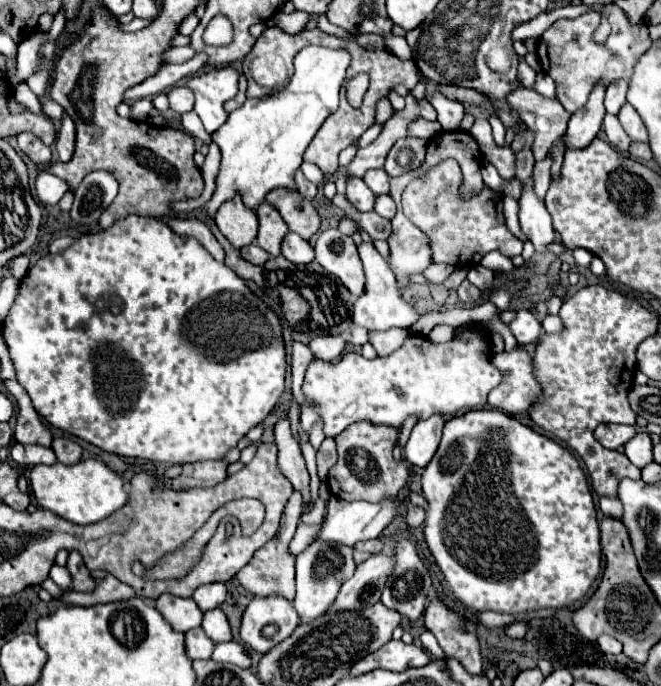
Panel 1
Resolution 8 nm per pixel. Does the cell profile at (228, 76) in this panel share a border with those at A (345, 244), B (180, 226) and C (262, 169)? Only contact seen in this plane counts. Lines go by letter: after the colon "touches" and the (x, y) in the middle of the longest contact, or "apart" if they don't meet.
A: apart
B: apart
C: touches (221, 124)

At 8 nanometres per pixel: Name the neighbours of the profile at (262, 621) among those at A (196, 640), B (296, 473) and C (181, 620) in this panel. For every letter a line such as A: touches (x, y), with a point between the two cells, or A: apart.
A: apart
B: apart
C: apart

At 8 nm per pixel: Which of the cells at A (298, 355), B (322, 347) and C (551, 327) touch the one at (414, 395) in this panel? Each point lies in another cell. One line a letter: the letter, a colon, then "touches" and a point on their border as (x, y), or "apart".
A: touches (302, 383)
B: touches (325, 360)
C: apart

